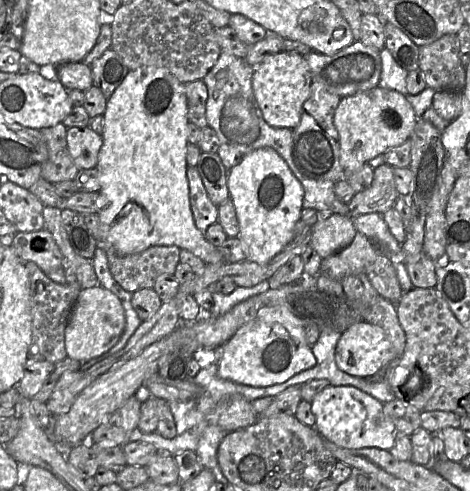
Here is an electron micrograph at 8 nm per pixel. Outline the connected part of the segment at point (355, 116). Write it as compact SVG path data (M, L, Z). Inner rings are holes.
M375 87L343 97L334 112L333 124L338 132L340 164L346 177L367 161L383 154L388 148L407 140L416 123L413 108L406 96L395 90Z

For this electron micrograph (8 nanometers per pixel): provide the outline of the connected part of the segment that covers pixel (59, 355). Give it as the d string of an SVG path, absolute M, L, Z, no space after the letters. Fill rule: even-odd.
M26 262L32 314L32 339L28 356L38 361L56 364L68 357L65 349L65 329L75 301L82 290L75 284L58 284L52 281L35 263Z

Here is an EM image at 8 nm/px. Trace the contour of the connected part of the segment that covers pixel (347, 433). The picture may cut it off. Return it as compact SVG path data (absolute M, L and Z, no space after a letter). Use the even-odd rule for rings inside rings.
M329 385L312 399L311 410L316 418L314 428L324 439L340 447L390 450L395 443L395 434L399 432L385 414L381 401L351 385Z

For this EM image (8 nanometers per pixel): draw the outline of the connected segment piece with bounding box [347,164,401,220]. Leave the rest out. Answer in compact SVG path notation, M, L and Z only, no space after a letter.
M382 164L373 169L371 185L355 193L348 204L347 216L352 220L370 213L384 213L393 207L395 200L401 195L397 192L392 174L393 167Z

